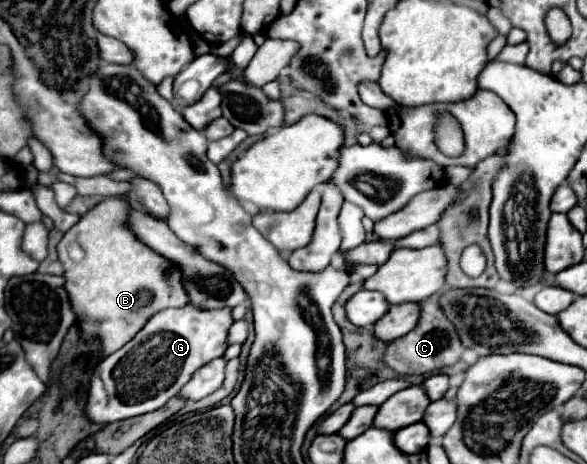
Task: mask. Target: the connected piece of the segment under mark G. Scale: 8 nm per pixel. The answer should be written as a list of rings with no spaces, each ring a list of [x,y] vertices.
[[[187,304],[183,308],[169,308],[157,312],[133,340],[129,340],[123,348],[119,348],[117,352],[109,354],[105,360],[99,362],[97,370],[91,376],[91,388],[83,414],[89,418],[89,422],[111,424],[117,420],[159,410],[189,382],[195,370],[223,356],[223,352],[227,350],[227,330],[231,324],[231,310],[199,310]]]

